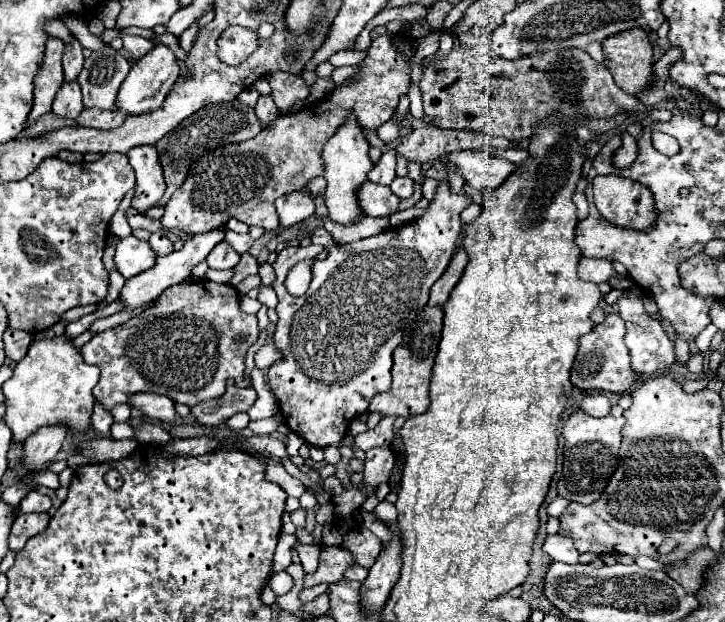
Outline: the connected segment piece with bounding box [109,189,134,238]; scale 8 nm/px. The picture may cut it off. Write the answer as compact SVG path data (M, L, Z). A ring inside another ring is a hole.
M134 189L129 190L119 205L117 212L110 221L109 231L119 238L125 238L132 232L126 216L127 209L131 206L131 200L134 196Z

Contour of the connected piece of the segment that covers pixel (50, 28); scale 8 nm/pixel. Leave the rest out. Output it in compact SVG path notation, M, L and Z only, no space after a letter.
M59 20L47 21L44 25L44 30L49 36L60 38L65 44L71 42L73 36L71 32L66 28L64 23Z

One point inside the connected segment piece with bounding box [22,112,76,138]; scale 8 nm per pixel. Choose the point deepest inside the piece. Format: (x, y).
(48, 122)

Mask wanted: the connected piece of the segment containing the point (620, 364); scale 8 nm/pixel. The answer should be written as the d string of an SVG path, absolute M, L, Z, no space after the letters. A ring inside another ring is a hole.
M608 314L606 320L592 328L592 332L580 336L576 362L570 372L570 382L580 390L596 390L596 392L614 392L626 394L634 388L634 372L630 366L628 348L624 344L624 320L618 314Z

